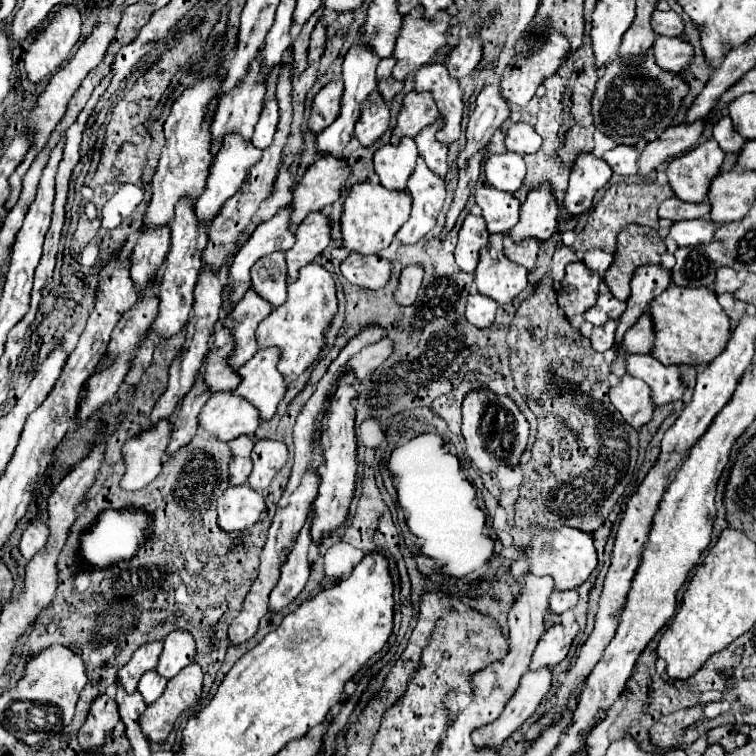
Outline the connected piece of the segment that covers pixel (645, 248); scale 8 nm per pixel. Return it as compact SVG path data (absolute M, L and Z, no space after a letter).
M640 224L624 226L618 234L614 262L604 274L608 290L618 300L628 300L634 270L648 262L660 264L662 252L666 252L666 244L654 228L646 228Z

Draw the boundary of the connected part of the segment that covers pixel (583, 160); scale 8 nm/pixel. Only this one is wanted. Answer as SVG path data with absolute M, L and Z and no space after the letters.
M582 152L574 160L570 172L570 184L566 188L564 208L568 214L584 214L594 200L598 188L606 186L612 176L612 168L594 152Z

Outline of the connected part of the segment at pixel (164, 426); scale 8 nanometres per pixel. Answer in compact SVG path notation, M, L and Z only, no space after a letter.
M162 420L152 430L122 444L122 458L126 464L126 472L120 480L122 490L142 490L156 478L166 454L166 442L170 440L170 426L170 422Z

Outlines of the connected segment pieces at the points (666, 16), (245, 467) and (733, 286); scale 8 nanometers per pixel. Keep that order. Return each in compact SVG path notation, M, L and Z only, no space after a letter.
M654 12L654 32L662 34L662 36L682 36L684 34L684 22L676 12Z
M232 456L230 464L228 464L228 472L230 472L230 486L238 486L244 484L248 474L250 474L250 466L252 460L250 458L242 458L242 456Z
M722 268L716 274L716 282L714 282L714 292L722 294L722 292L736 292L742 286L742 282L738 280L738 274L730 268Z

